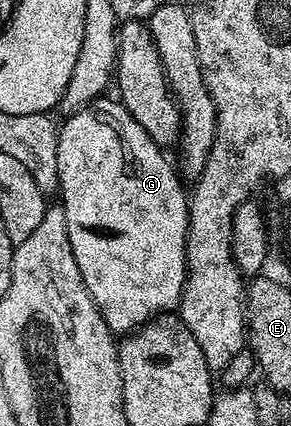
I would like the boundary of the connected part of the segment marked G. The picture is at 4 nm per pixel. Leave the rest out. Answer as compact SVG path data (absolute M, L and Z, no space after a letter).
M98 98L86 108L80 108L77 112L68 113L64 117L65 125L60 125L57 133L57 149L59 150L59 200L67 214L67 234L71 238L71 250L75 254L75 262L79 262L79 270L83 274L83 282L99 310L99 314L104 318L107 326L115 334L128 334L136 332L141 325L154 316L161 315L162 312L173 312L180 305L181 291L185 285L185 243L187 242L187 230L189 229L189 196L186 185L179 175L178 169L169 165L166 153L159 145L153 141L131 118L131 114L126 110L124 104L116 99Z

